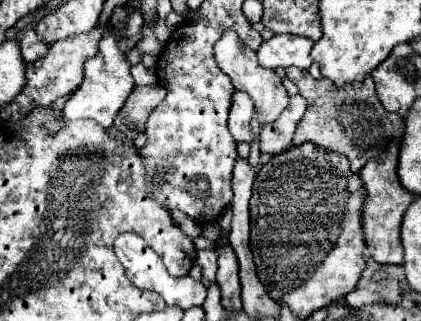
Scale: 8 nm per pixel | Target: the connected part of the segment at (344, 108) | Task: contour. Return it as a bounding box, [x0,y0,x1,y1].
[287,67,401,173]

